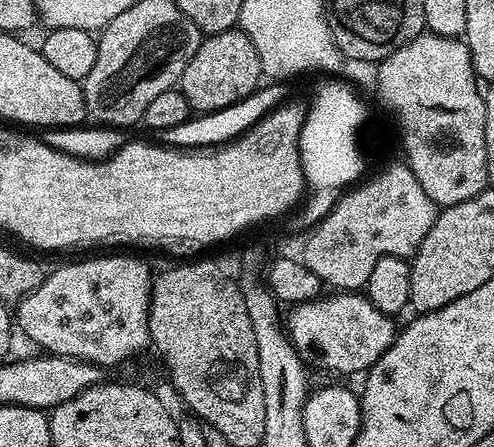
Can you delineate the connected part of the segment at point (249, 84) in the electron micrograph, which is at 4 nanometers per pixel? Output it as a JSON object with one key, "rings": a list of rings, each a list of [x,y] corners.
{"rings":[[[236,28],[204,37],[197,52],[193,52],[193,60],[185,64],[185,72],[179,77],[178,89],[183,91],[192,111],[217,111],[249,97],[260,88],[259,78],[263,77],[261,60],[257,48],[253,48],[253,40],[249,40],[247,34]]]}

